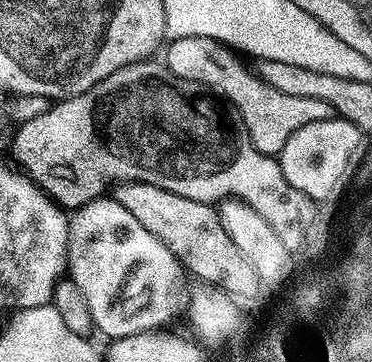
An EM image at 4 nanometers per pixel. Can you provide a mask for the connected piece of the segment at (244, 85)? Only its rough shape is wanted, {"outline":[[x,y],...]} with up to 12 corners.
{"outline":[[178,36],[163,63],[241,116],[276,157],[311,122],[334,119],[319,98],[267,86],[211,38]]}

